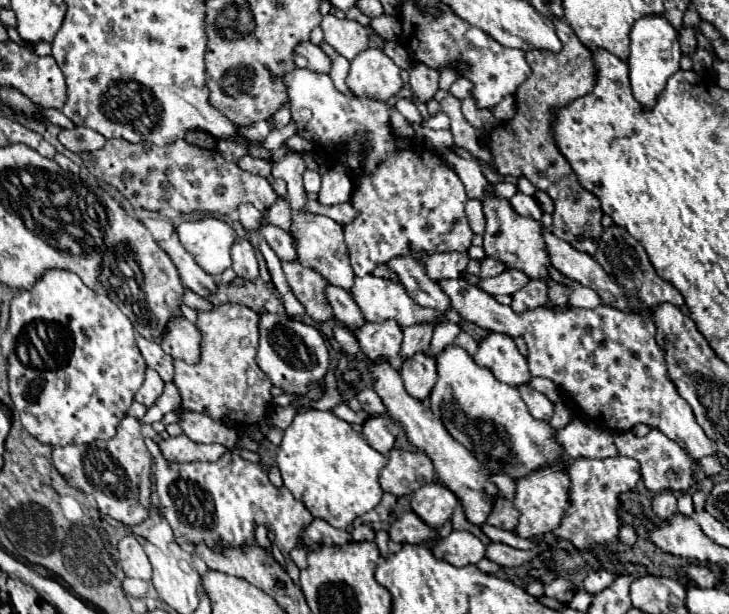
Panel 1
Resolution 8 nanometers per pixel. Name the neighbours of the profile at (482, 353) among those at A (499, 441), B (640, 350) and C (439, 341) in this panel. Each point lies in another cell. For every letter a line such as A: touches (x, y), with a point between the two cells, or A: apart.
A: touches (491, 373)
B: touches (498, 332)
C: apart

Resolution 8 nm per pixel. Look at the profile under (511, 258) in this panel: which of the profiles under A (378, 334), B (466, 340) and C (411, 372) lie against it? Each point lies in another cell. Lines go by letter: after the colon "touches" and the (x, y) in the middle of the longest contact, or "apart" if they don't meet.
A: apart
B: apart
C: apart

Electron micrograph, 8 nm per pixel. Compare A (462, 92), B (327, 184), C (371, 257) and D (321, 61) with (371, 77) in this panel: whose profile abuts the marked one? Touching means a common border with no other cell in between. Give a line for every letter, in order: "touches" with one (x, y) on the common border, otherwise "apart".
A: apart
B: apart
C: touches (367, 98)
D: apart

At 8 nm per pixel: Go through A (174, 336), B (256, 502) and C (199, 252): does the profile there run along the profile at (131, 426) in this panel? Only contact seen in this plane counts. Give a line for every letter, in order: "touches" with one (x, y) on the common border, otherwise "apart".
A: apart
B: touches (145, 447)
C: apart

